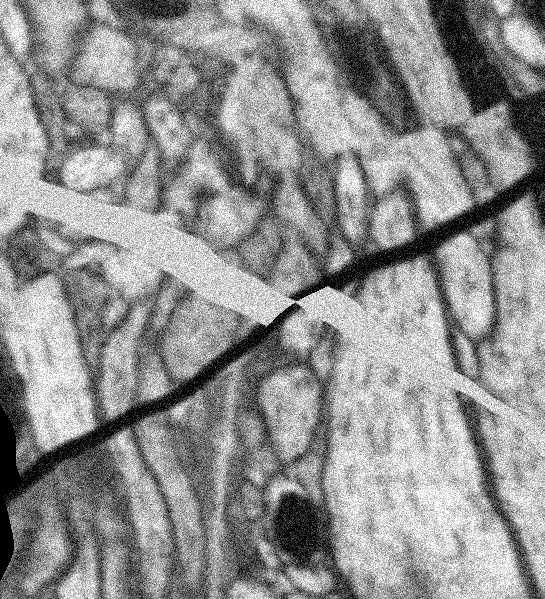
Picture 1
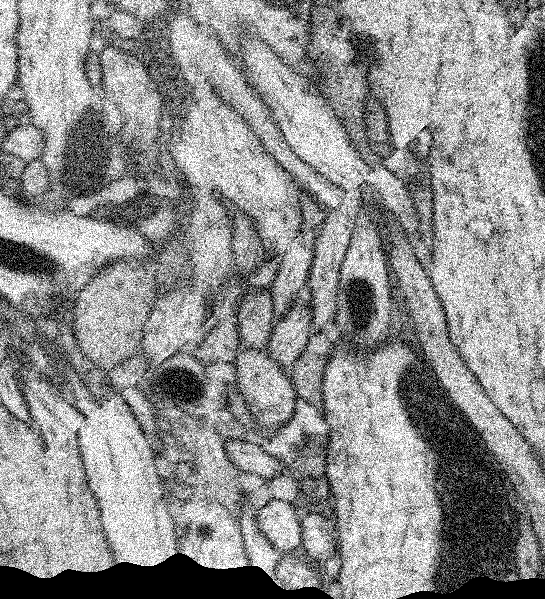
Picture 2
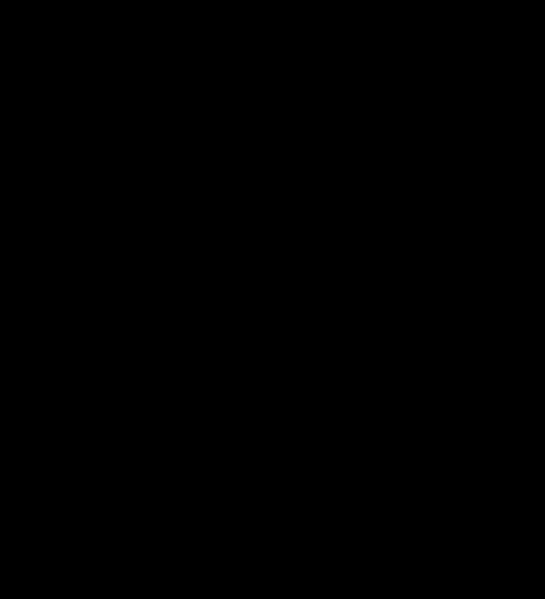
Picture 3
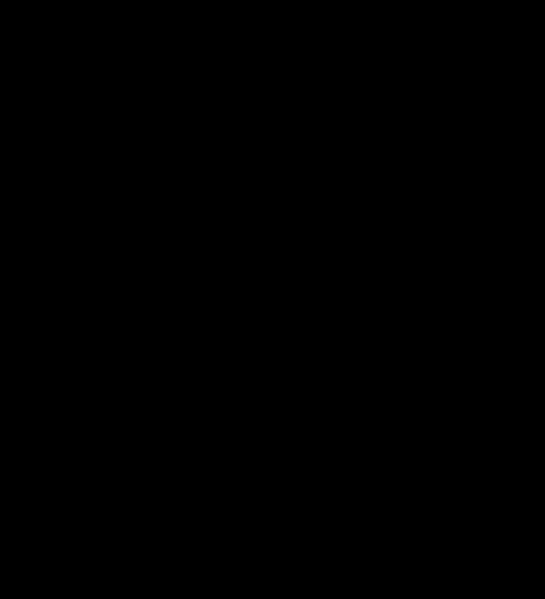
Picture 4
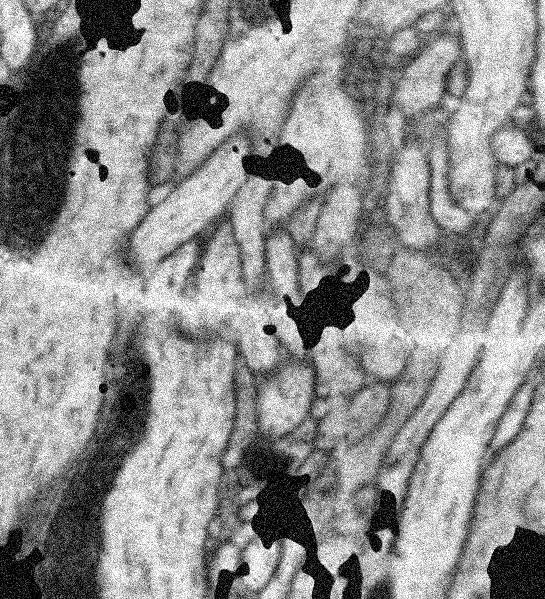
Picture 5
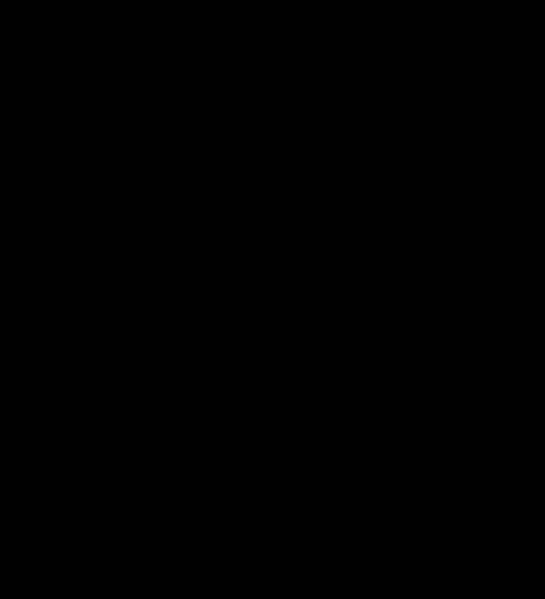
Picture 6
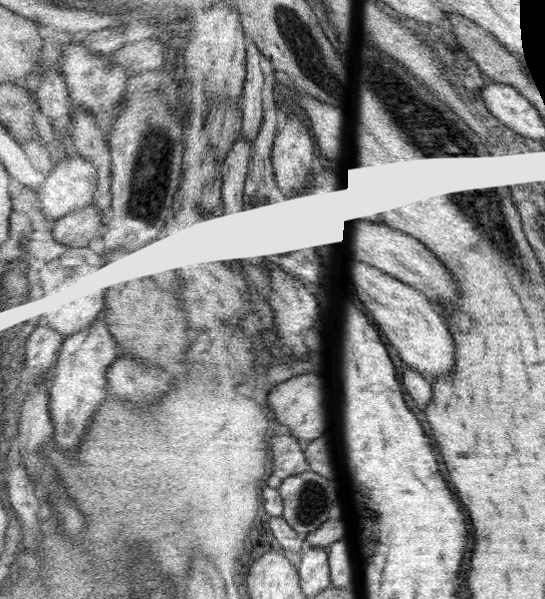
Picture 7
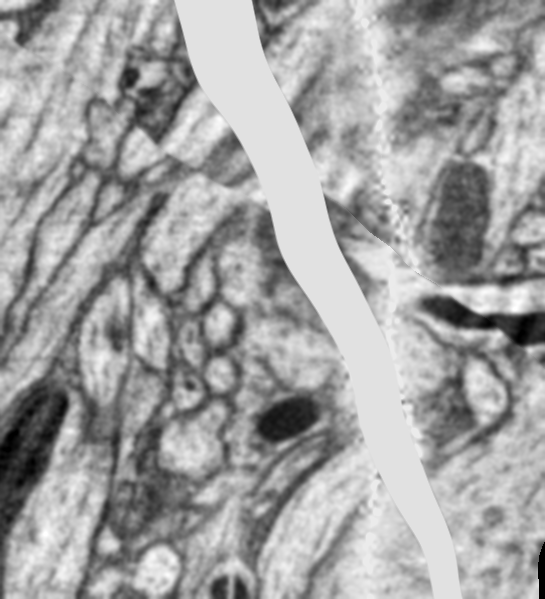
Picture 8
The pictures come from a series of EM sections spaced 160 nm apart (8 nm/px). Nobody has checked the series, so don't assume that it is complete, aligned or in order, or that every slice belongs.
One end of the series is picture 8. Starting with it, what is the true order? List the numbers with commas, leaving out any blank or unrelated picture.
8, 2, 5, 1, 7

